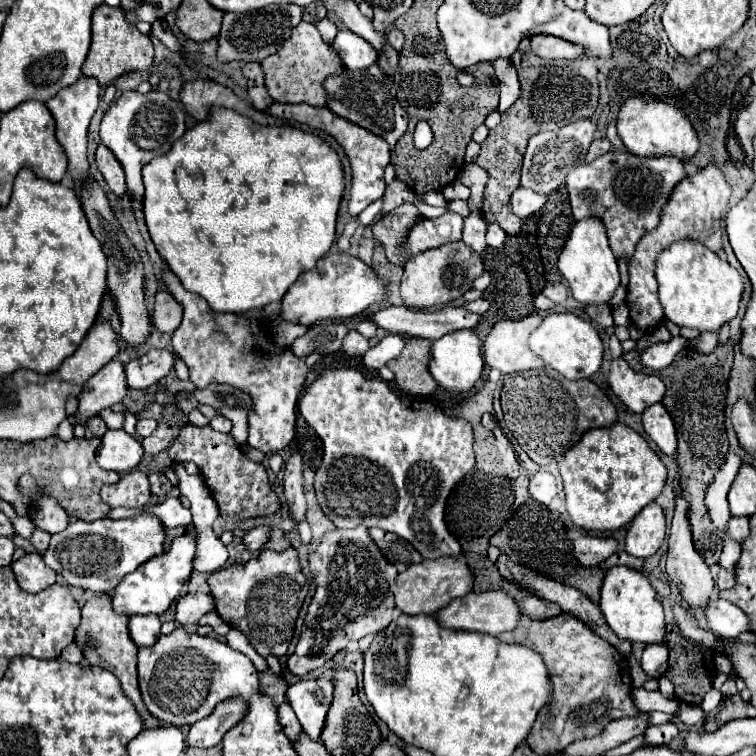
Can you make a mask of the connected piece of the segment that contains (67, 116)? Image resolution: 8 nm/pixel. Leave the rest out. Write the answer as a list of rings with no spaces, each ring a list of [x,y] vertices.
[[[80,76],[72,86],[60,90],[54,98],[50,98],[46,102],[48,110],[52,112],[52,116],[56,120],[56,138],[68,154],[68,172],[74,178],[74,190],[80,190],[82,182],[88,178],[88,160],[86,160],[86,142],[88,142],[88,138],[86,138],[86,132],[88,132],[90,118],[94,116],[94,112],[98,108],[98,100],[100,100],[98,80],[88,78],[88,76]]]

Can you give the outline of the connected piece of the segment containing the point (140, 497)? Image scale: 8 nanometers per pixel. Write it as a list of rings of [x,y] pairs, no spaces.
[[[140,470],[128,472],[120,478],[120,482],[102,488],[102,500],[110,506],[124,506],[124,508],[144,508],[150,500],[150,484],[148,476]]]

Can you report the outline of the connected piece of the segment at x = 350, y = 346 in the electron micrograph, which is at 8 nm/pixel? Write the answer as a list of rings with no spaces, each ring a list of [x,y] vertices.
[[[350,330],[346,334],[346,338],[344,338],[344,352],[346,354],[350,354],[350,356],[362,356],[368,348],[370,348],[368,340],[362,334],[358,334],[356,330]]]

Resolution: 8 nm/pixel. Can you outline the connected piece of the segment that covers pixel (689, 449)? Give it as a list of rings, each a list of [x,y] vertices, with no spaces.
[[[728,340],[726,344],[716,346],[710,354],[700,354],[696,348],[684,348],[676,354],[674,362],[668,368],[656,372],[666,384],[662,404],[670,412],[678,434],[676,460],[680,466],[680,486],[684,488],[684,492],[688,492],[688,500],[692,504],[692,512],[688,516],[692,524],[694,546],[708,566],[718,564],[722,544],[716,526],[712,524],[712,520],[708,520],[708,510],[704,508],[704,488],[708,488],[712,476],[720,470],[720,464],[724,464],[728,454],[728,440],[724,430],[724,400],[726,382],[734,360],[734,344],[734,340]]]

